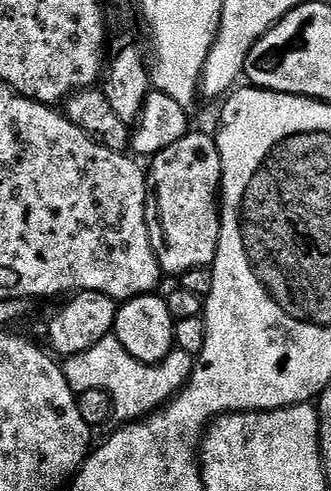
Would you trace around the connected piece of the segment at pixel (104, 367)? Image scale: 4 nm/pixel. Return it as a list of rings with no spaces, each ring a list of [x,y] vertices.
[[[112,334],[101,338],[101,342],[97,342],[97,346],[93,346],[87,352],[66,357],[63,373],[69,386],[77,394],[90,388],[105,390],[111,399],[114,423],[122,426],[142,420],[144,416],[151,415],[168,400],[178,396],[179,391],[191,379],[195,362],[196,357],[172,350],[161,363],[146,364],[133,358],[133,354],[129,354],[129,350],[125,350],[125,346],[121,346],[119,339]]]

